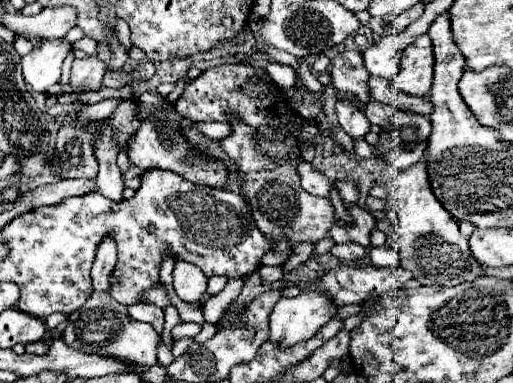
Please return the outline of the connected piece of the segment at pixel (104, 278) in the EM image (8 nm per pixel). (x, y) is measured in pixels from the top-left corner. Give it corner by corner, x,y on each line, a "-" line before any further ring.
102,241
102,249
96,253
96,261
92,265
92,285
94,285
94,297
82,305
82,309
74,311
68,315
68,327
64,329
64,341
66,345
74,349
82,349
86,353
96,353
96,355
112,355
130,361
134,367
150,367
156,363
156,349
158,349
158,333
150,323
140,323
134,321
126,307
114,301
108,295
110,287
110,273
114,269
116,261
116,251
114,251
114,241

